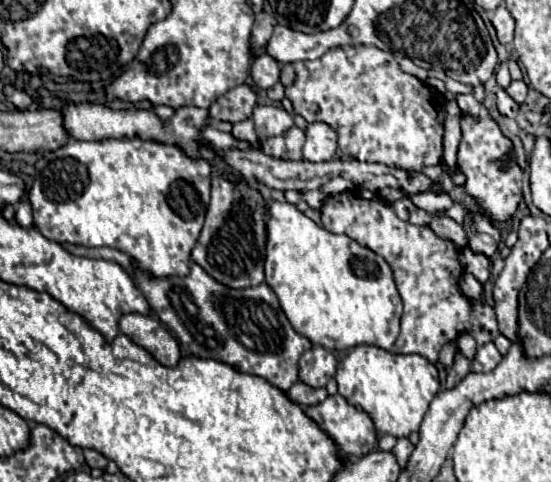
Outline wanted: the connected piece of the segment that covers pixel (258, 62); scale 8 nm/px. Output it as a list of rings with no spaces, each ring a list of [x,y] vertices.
[[[267,52],[255,56],[251,64],[251,78],[257,88],[271,88],[275,82],[279,82],[279,62],[275,62]]]

